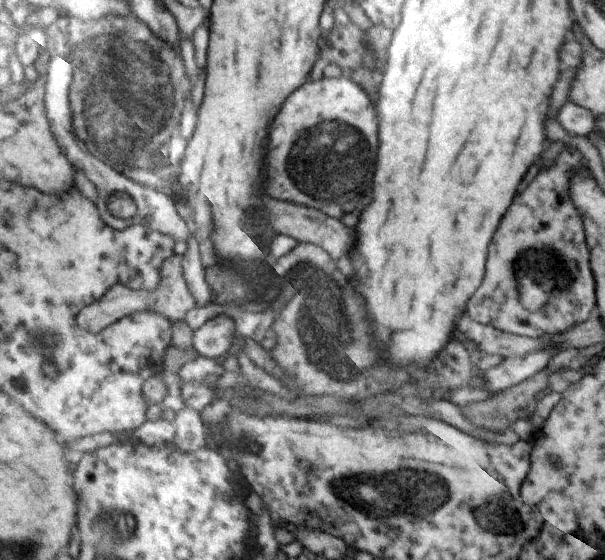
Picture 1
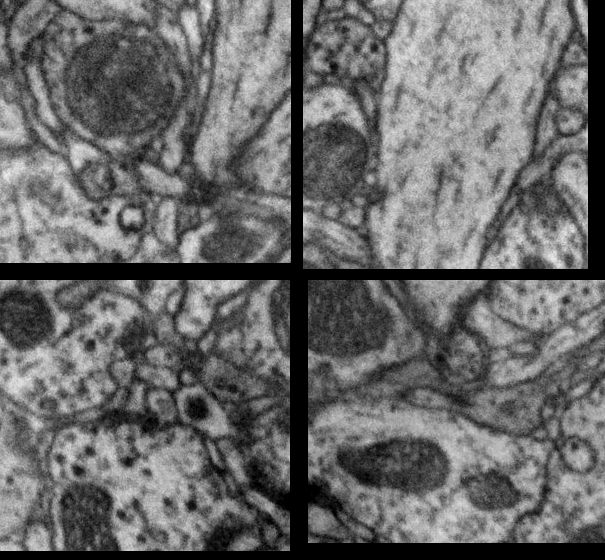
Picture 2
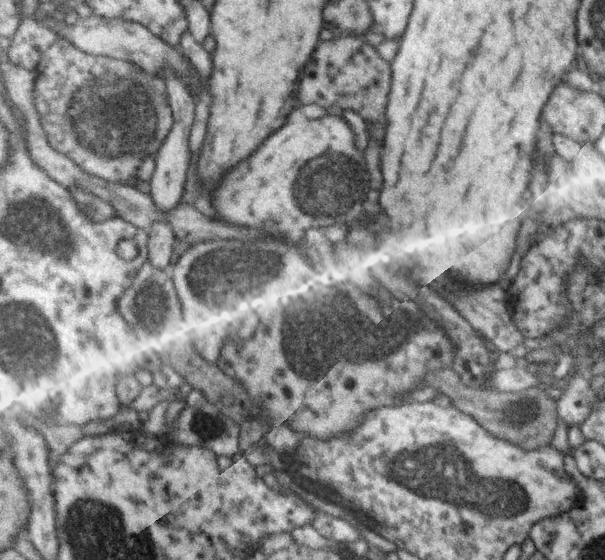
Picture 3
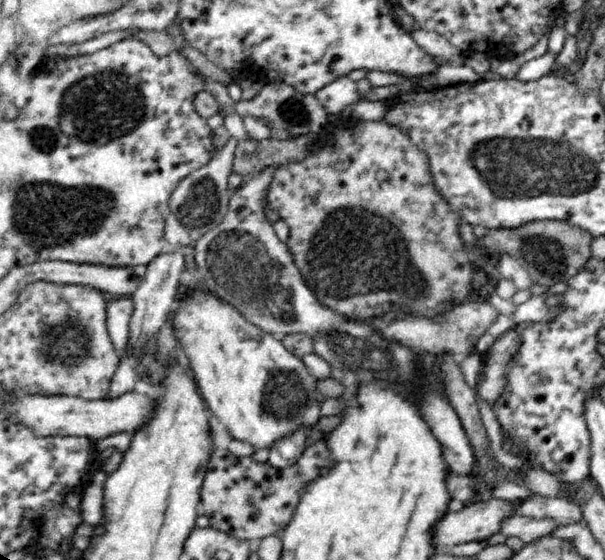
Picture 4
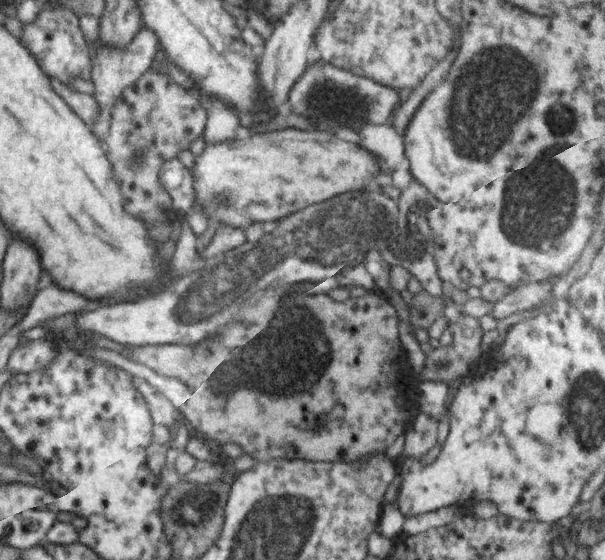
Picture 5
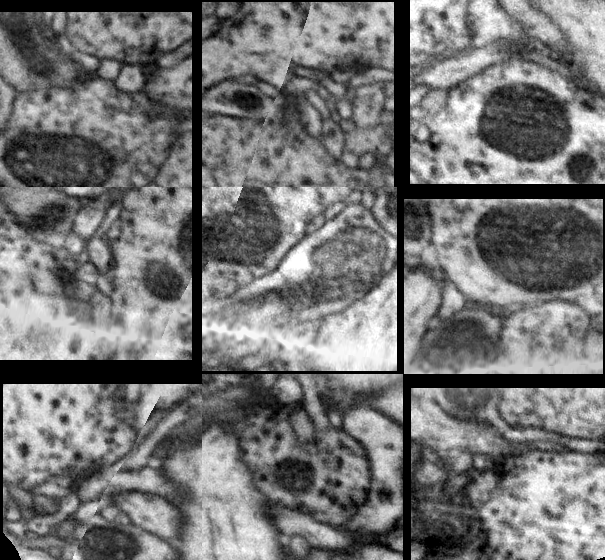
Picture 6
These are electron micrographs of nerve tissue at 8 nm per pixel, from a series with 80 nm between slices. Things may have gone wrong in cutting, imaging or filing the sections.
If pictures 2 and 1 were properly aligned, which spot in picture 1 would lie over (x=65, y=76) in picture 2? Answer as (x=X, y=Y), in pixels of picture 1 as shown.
(x=90, y=105)

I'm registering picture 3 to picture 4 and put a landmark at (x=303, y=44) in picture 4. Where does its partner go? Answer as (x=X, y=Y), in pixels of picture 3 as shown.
(x=179, y=492)

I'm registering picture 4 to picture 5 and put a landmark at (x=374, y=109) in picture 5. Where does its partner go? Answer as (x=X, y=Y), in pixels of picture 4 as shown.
(x=129, y=310)

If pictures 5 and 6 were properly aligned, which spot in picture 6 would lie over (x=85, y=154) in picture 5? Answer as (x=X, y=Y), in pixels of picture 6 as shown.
(x=265, y=518)

